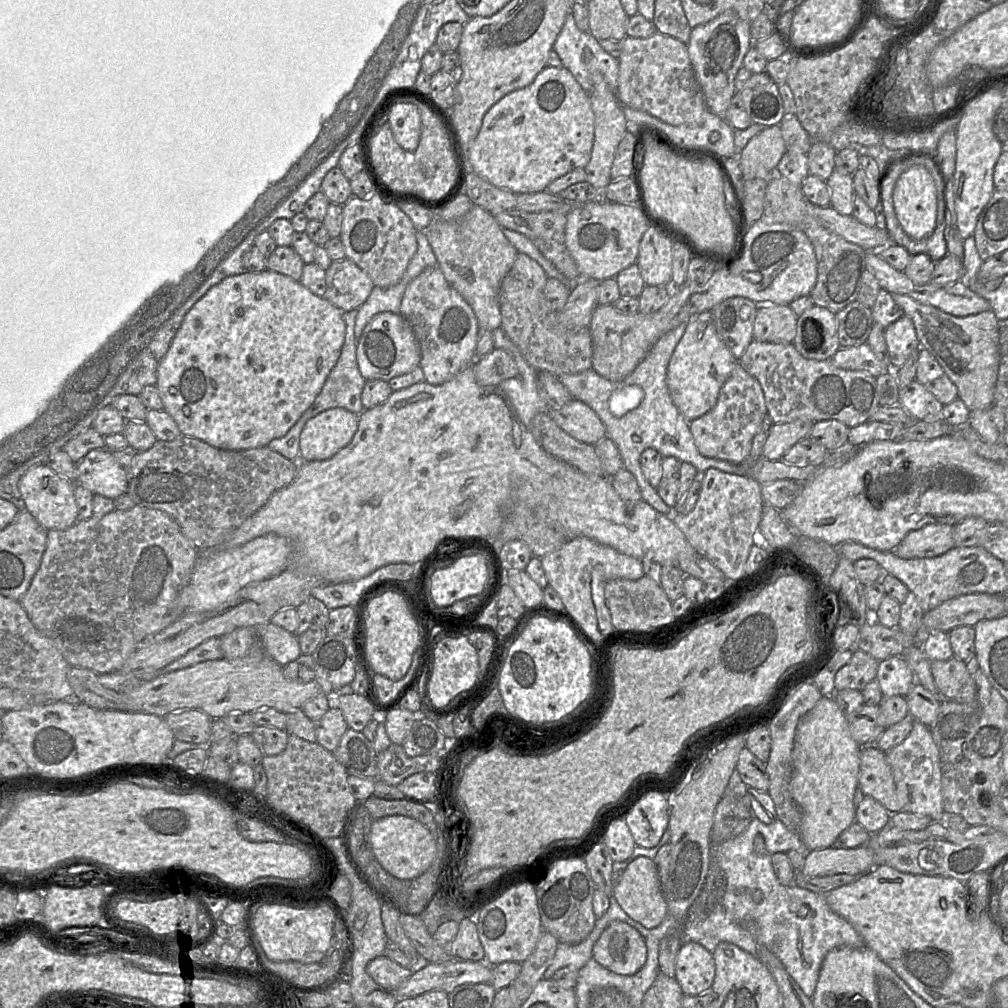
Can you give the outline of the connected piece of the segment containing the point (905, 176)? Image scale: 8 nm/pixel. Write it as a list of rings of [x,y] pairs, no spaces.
[[[913,165],[903,172],[893,189],[893,205],[902,230],[916,240],[926,239],[936,227],[937,199],[936,185],[931,174],[922,165]]]

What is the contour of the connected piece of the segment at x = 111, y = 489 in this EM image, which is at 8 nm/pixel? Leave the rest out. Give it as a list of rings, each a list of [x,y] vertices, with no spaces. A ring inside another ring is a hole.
[[[106,448],[91,450],[76,465],[77,479],[75,484],[83,486],[93,494],[114,500],[127,492],[126,469]]]

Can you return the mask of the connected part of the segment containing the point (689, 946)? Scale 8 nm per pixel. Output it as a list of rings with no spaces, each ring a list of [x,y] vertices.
[[[684,941],[676,957],[675,976],[684,995],[708,992],[715,977],[713,955],[694,941]]]

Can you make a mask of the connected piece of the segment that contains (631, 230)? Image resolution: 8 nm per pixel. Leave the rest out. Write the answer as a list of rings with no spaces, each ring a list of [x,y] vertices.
[[[588,201],[567,214],[565,240],[582,278],[602,281],[637,262],[640,241],[649,224],[634,204]]]

